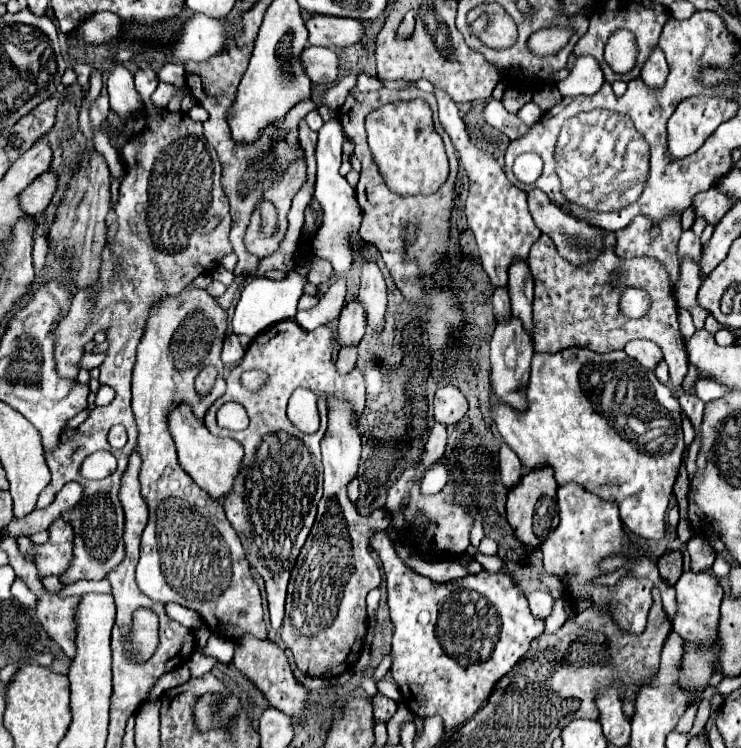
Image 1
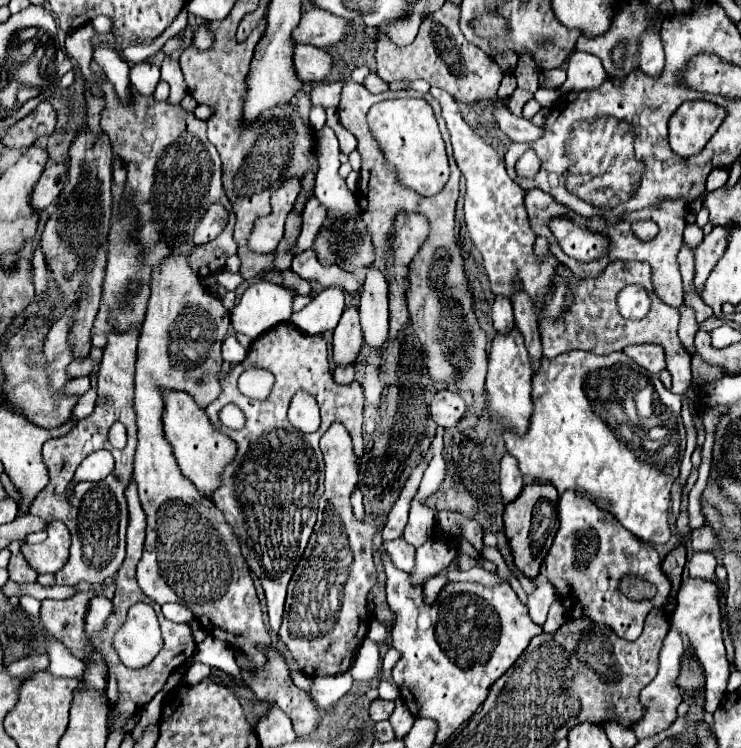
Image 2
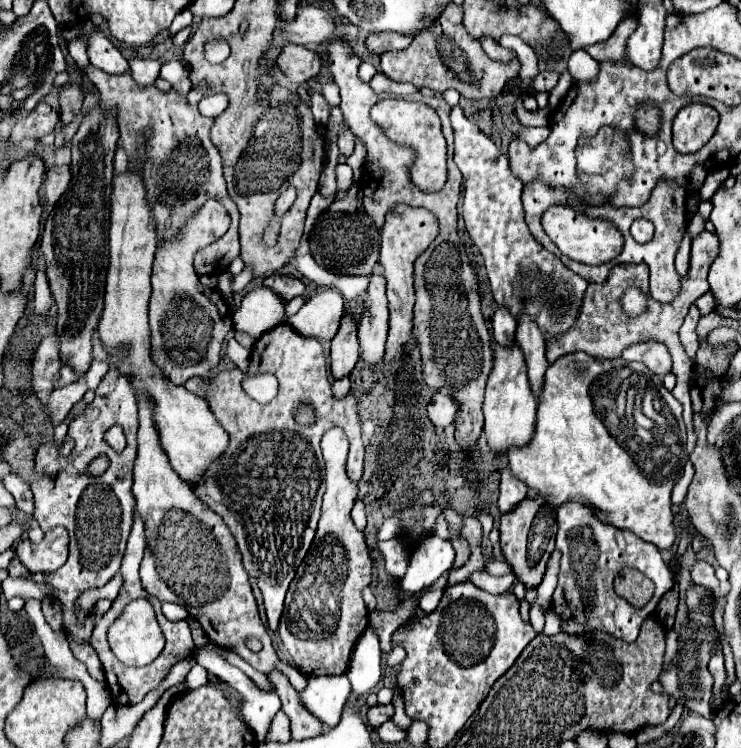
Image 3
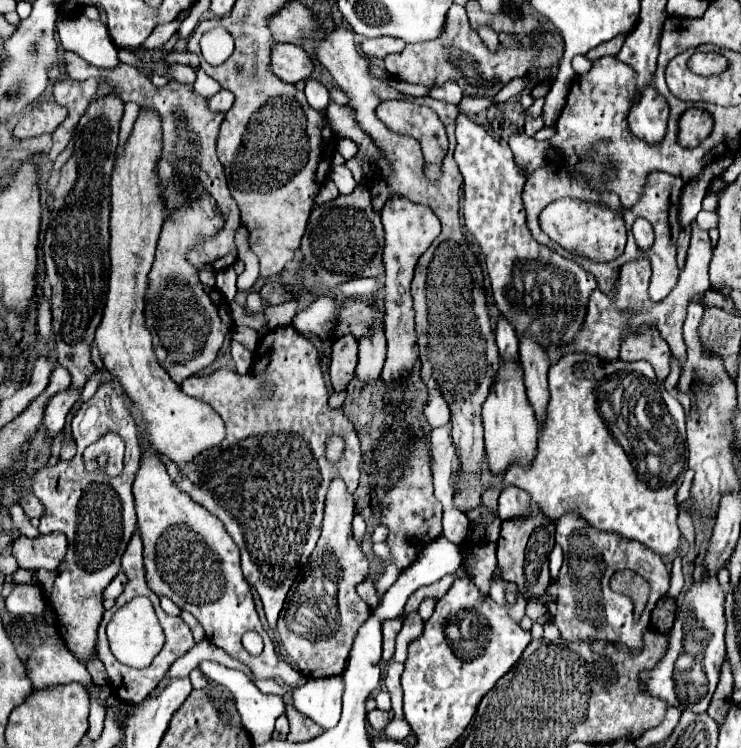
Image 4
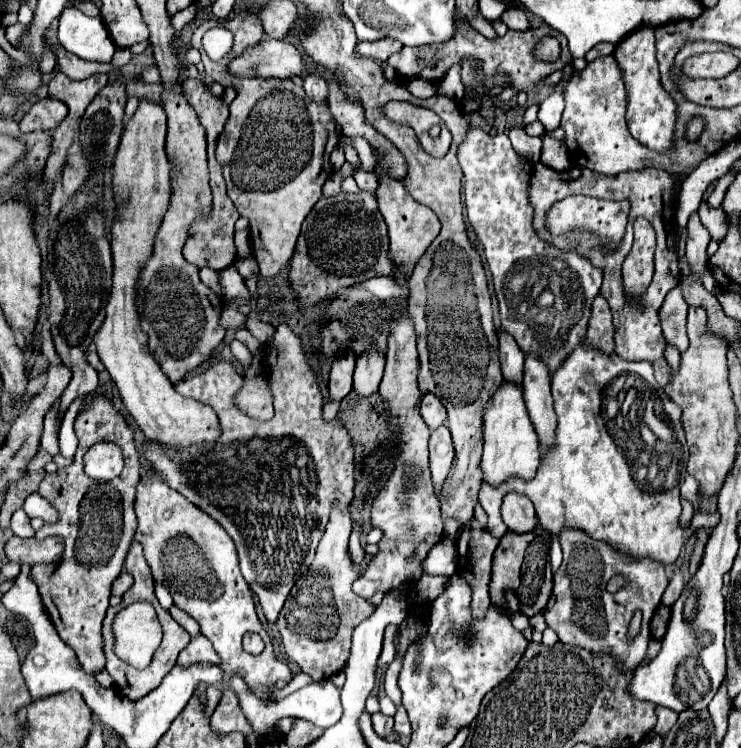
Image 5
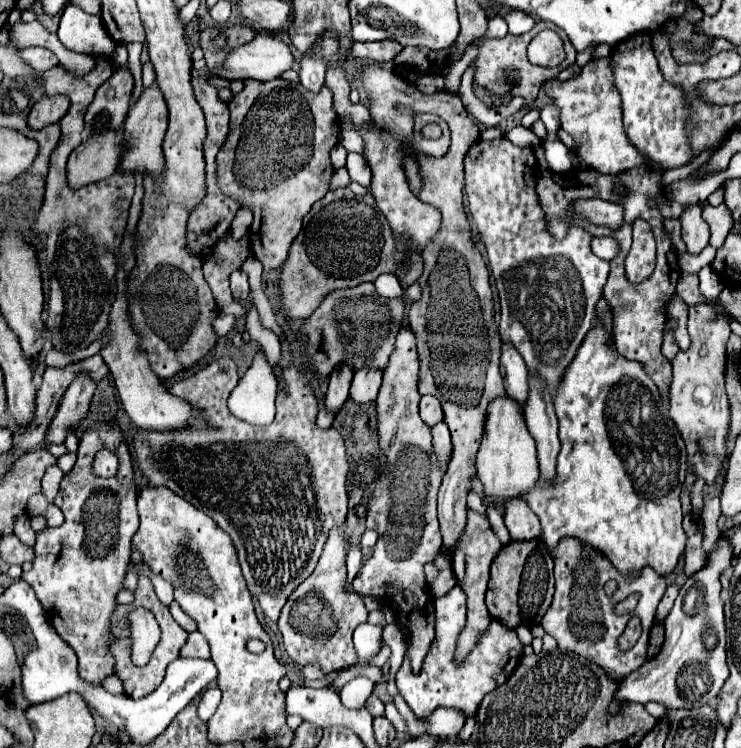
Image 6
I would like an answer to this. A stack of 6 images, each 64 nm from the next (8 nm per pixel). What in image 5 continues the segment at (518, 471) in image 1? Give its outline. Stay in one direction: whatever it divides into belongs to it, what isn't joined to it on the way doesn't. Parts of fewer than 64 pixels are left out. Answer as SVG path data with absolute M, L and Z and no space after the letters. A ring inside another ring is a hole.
M510 492L504 496L502 520L508 526L508 530L512 530L516 534L530 532L538 524L532 502L526 496L520 496L516 492Z

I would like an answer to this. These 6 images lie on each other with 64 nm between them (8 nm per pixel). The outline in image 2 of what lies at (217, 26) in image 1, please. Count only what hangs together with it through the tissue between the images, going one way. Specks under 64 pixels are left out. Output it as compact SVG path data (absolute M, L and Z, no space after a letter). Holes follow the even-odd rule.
M200 26L198 32L196 32L196 36L194 36L194 40L192 40L192 44L196 44L196 48L200 52L208 50L212 46L212 34L210 34L210 30L206 26Z

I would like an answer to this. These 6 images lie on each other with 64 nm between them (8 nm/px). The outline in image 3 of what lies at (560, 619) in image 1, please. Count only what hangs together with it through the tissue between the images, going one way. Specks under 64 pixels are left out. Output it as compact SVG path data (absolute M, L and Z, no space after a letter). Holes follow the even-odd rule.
M548 610L546 612L546 626L544 626L544 634L546 636L554 636L560 632L560 620L558 616L554 614L554 610Z

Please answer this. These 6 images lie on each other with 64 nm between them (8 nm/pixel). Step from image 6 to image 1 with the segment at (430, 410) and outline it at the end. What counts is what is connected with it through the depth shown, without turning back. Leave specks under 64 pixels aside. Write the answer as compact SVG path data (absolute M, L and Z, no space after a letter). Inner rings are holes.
M448 384L438 388L436 396L434 396L434 418L440 424L452 426L458 424L462 420L462 416L468 410L468 400L462 394L460 388Z

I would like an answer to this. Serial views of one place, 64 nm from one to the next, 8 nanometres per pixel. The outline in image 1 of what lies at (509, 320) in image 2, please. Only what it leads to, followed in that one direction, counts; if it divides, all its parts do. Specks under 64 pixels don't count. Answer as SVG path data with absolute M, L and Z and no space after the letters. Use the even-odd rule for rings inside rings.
M496 288L492 300L494 300L494 316L496 316L496 322L508 320L512 316L510 314L510 296L508 296L508 290L506 288Z

